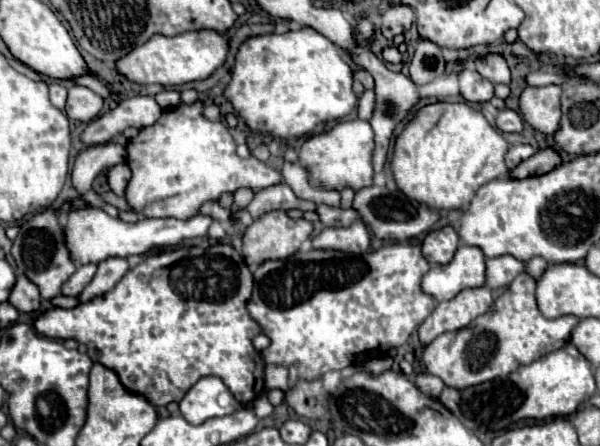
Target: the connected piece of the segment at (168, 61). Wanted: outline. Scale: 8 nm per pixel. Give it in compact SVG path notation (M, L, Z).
M212 30L184 32L178 36L162 36L154 34L146 44L134 48L120 60L116 60L116 70L124 78L136 84L162 84L162 86L178 86L194 80L208 78L226 58L228 40Z

